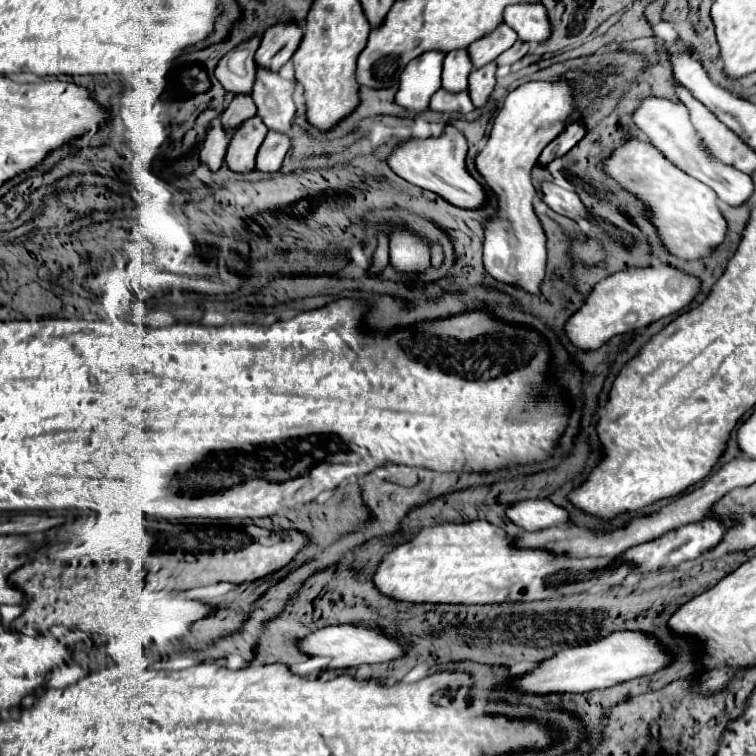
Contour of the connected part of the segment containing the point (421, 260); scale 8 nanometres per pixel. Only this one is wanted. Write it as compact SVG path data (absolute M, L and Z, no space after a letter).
M394 229L390 237L390 263L396 271L424 271L430 265L430 247L416 235Z

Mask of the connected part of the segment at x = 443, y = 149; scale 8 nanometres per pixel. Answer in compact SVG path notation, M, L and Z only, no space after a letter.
M452 125L446 127L446 131L440 137L430 137L430 139L410 139L406 143L402 143L390 157L388 157L388 165L392 167L392 171L396 175L400 175L402 179L406 179L408 183L414 183L418 187L430 189L434 193L438 193L440 197L444 197L450 205L456 205L460 209L482 209L488 201L488 191L486 187L468 171L466 165L466 157L468 157L468 141L464 139L464 135L454 129Z

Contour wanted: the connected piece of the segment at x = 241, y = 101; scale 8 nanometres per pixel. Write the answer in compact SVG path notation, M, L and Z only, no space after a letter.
M240 95L234 97L228 105L228 109L222 113L222 127L228 133L234 133L236 129L240 129L240 125L248 119L252 119L256 115L256 105L252 101L250 95Z

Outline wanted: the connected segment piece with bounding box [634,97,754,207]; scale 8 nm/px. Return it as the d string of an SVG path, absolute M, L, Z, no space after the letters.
M648 97L638 107L638 111L634 115L634 121L642 129L642 133L664 153L666 159L670 159L684 173L692 175L694 179L698 179L704 185L708 185L710 189L714 189L716 195L724 203L736 207L736 205L742 205L754 193L754 183L746 173L734 169L732 165L724 165L718 157L714 157L714 153L708 149L704 139L692 127L690 113L688 113L688 109L684 105L668 101L668 99Z

